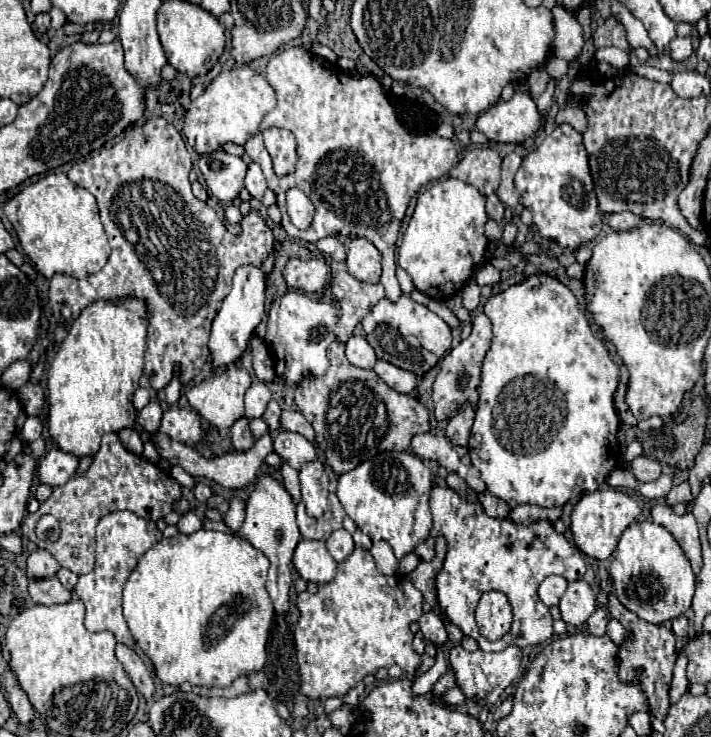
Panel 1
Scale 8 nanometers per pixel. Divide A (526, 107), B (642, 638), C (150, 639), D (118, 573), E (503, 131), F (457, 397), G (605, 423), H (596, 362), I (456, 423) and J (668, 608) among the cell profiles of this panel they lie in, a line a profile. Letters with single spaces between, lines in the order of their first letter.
A E
B
C
D
F
G H
I
J

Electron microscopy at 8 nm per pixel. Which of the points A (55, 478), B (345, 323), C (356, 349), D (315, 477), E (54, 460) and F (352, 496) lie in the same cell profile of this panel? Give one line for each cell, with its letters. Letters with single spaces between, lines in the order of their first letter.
A E
B
C
D
F

